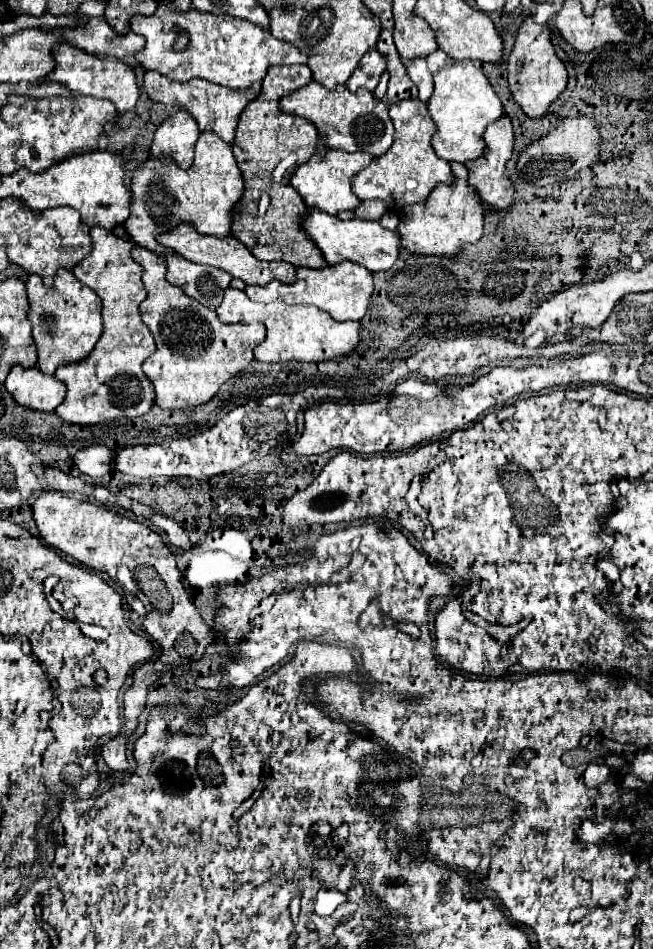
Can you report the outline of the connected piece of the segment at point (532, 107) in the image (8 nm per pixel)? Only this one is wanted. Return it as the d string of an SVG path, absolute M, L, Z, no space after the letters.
M526 16L520 30L516 32L514 48L508 56L508 88L514 100L520 104L526 116L542 118L548 112L550 102L554 102L558 94L566 88L566 80L566 66L554 52L548 26L536 24L532 16Z

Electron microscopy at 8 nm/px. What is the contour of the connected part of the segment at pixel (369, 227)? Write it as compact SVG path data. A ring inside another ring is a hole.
M306 206L308 214L302 220L302 228L308 234L308 238L320 248L322 256L330 266L340 264L344 260L352 260L370 272L380 272L388 270L396 258L398 258L398 248L400 248L400 238L396 232L386 230L380 226L376 220L340 220L338 216L320 212L318 208Z

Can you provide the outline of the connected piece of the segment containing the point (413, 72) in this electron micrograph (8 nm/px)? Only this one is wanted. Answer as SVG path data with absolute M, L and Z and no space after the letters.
M416 58L416 60L410 60L410 62L404 62L404 66L406 66L406 74L412 78L412 82L420 90L420 96L418 98L422 102L428 102L434 84L432 84L432 74L430 74L426 62L422 58Z

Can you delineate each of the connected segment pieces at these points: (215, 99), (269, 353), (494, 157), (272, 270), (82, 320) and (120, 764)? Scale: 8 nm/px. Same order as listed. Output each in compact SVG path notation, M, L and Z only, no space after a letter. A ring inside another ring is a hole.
M148 70L144 74L144 88L148 92L148 96L154 102L166 104L166 106L178 106L184 110L190 110L190 114L194 116L194 120L198 122L200 130L214 130L222 140L226 140L228 144L232 144L234 140L234 130L238 124L238 116L244 110L244 106L254 100L260 92L260 84L256 82L250 88L228 88L228 86L218 86L218 84L210 84L204 80L190 80L190 82L174 82L162 74L156 74L154 70Z
M228 288L224 292L222 304L216 308L218 318L224 324L246 324L246 322L262 322L266 326L266 340L254 348L254 358L262 362L280 362L280 360L300 360L300 362L316 362L324 358L336 358L352 354L358 346L358 322L336 322L324 310L316 306L298 304L288 306L286 302L272 304L256 304L246 298L244 290Z
M506 114L486 128L484 142L486 142L484 154L476 160L466 162L466 168L470 170L470 180L468 182L470 182L470 186L474 186L478 190L484 204L488 204L492 208L498 208L498 210L504 210L512 204L512 194L514 194L514 186L504 174L506 172L506 162L510 160L512 146L514 146L514 128L512 128L512 122Z
M184 222L164 234L160 234L156 238L162 246L182 254L186 260L190 262L196 262L196 264L208 264L208 266L218 266L222 270L226 270L228 274L232 274L234 278L240 278L244 280L246 284L254 284L254 286L266 286L268 282L272 280L280 280L284 284L290 284L294 282L296 274L294 274L294 266L290 266L288 262L262 262L258 258L252 256L252 252L240 242L236 240L234 236L228 236L228 238L218 238L218 236L208 236L208 234L200 234L194 224L190 222Z
M60 268L54 278L54 286L44 286L38 274L30 274L26 280L28 290L28 320L32 324L32 338L38 352L38 368L44 374L54 374L62 364L80 362L90 354L102 334L100 298L94 290L80 284L72 270Z
M119 734L102 746L102 758L112 770L126 770L126 745L128 739L124 734Z

